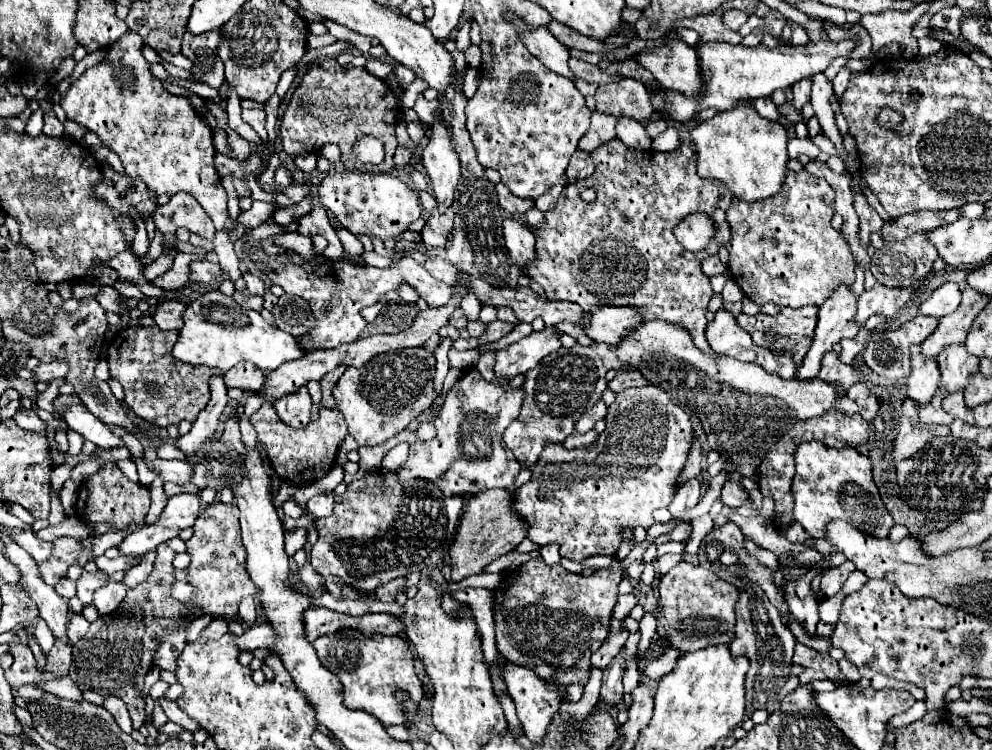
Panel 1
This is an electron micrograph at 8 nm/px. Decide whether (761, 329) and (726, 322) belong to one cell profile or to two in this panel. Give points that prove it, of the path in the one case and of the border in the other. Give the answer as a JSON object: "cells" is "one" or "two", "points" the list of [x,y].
{"cells":"two","points":[[736,317],[740,327],[750,333],[752,341],[756,345],[777,353],[788,350],[792,353],[794,362],[798,366]]}

